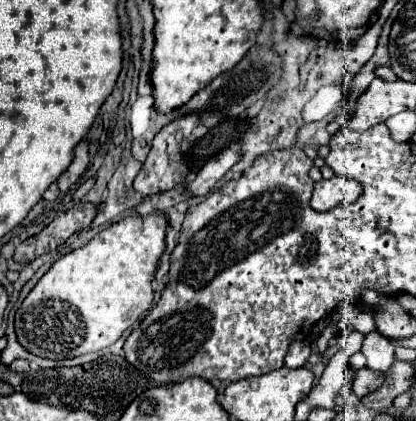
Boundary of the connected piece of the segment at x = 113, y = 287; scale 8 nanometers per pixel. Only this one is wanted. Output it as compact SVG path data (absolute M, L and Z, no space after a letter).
M152 213L146 217L130 215L100 231L88 245L60 257L50 267L50 271L36 283L36 287L28 293L28 297L16 311L18 341L30 353L56 361L110 347L116 339L122 337L126 329L130 329L152 307L154 301L152 281L158 261L166 249L166 229L168 229L166 215L160 213Z

